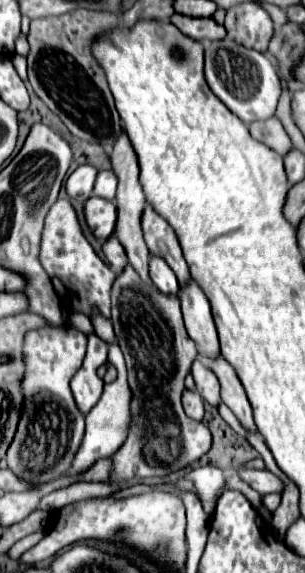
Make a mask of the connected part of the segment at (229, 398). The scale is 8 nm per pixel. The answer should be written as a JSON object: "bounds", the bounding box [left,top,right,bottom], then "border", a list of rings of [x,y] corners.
{"bounds":[202,358,256,432],"border":[[[222,358],[222,360],[202,360],[220,380],[220,398],[222,402],[234,412],[234,416],[240,420],[242,428],[250,430],[250,432],[256,432],[256,424],[254,424],[254,418],[252,418],[252,406],[246,398],[246,392],[236,376],[236,372],[232,370],[232,366]]]}

